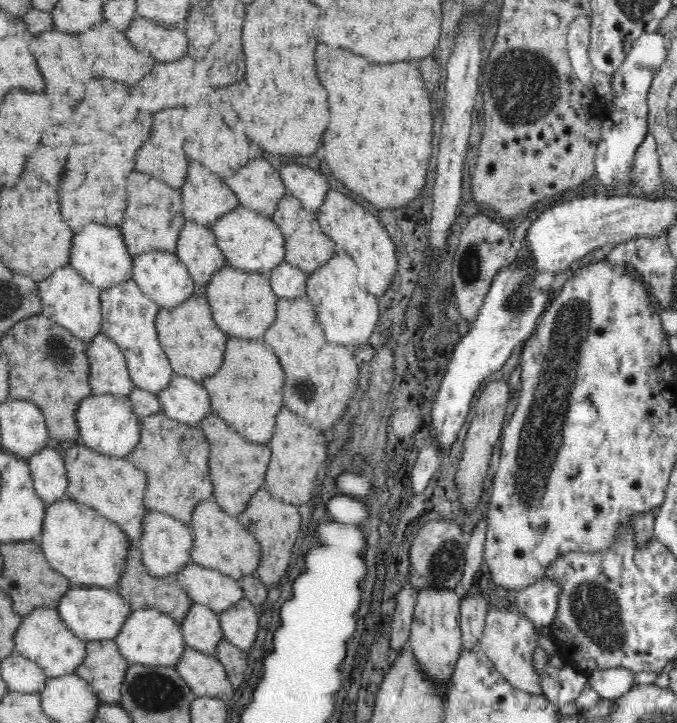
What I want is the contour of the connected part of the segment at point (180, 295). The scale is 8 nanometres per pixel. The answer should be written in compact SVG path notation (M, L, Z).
M151 249L133 257L131 276L142 292L162 309L174 309L194 292L190 273L178 255L158 249Z

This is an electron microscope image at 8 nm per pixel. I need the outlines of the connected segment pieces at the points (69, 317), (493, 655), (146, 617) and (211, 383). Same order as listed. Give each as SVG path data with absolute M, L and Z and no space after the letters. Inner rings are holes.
M71 266L56 268L48 277L36 284L39 299L42 302L41 313L63 326L75 337L90 342L101 332L101 289L90 284Z
M489 608L486 615L483 635L477 650L481 651L496 667L496 671L510 685L524 692L542 695L542 678L533 666L533 653L537 650L539 628L530 619L523 618L511 608Z
M156 607L132 609L123 621L114 642L128 665L175 667L179 658L182 657L184 648L187 647L182 631L179 630L179 623L174 621L173 617L166 617L166 613Z
M228 336L222 365L200 383L210 395L212 413L248 440L268 446L274 434L274 420L282 408L282 392L278 392L278 388L282 388L282 366L266 342Z

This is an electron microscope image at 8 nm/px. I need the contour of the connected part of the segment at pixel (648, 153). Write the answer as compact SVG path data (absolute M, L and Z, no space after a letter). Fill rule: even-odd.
M649 124L646 138L636 150L633 177L636 178L639 192L646 194L658 192L658 186L661 184L661 169L659 168L657 144Z

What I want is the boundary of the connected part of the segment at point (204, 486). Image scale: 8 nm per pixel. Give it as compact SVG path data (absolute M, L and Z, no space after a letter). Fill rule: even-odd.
M163 412L139 418L139 442L128 454L127 460L146 472L143 502L148 510L169 514L188 524L195 505L210 498L209 456L206 436L202 434L196 426L178 422Z

